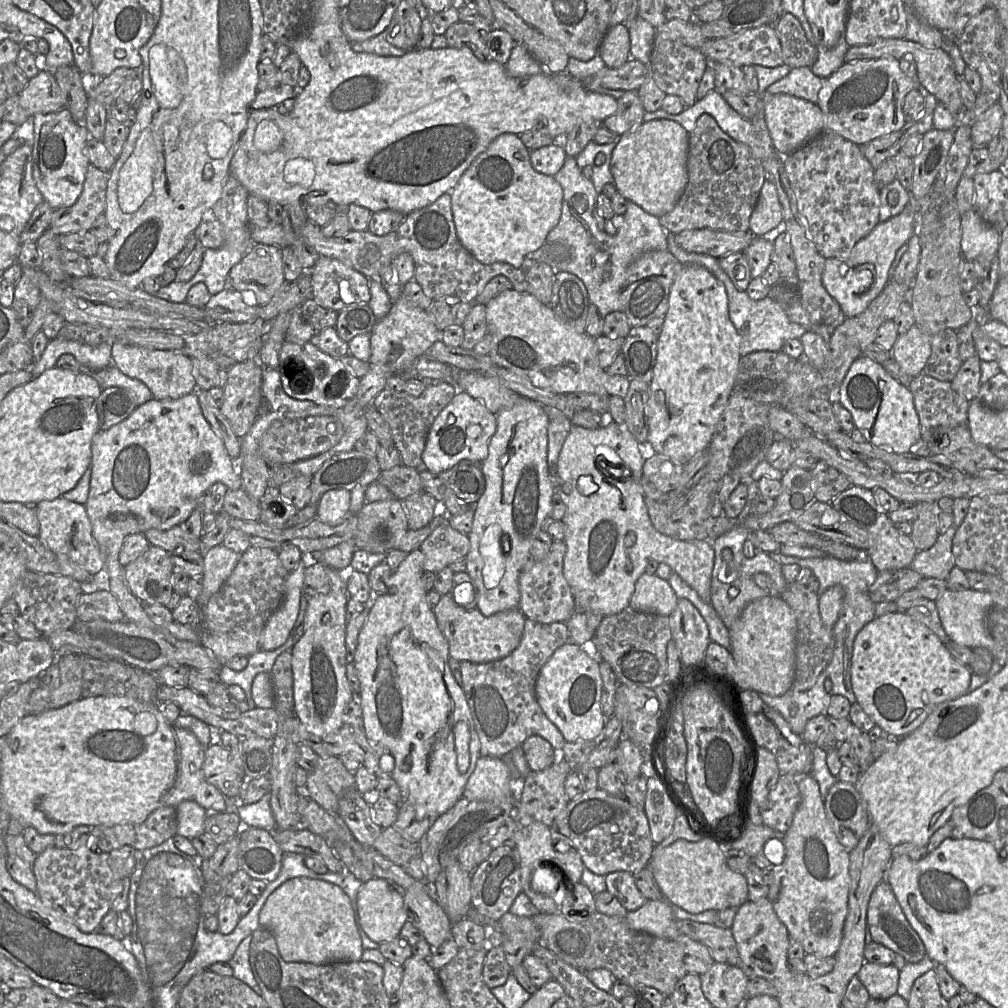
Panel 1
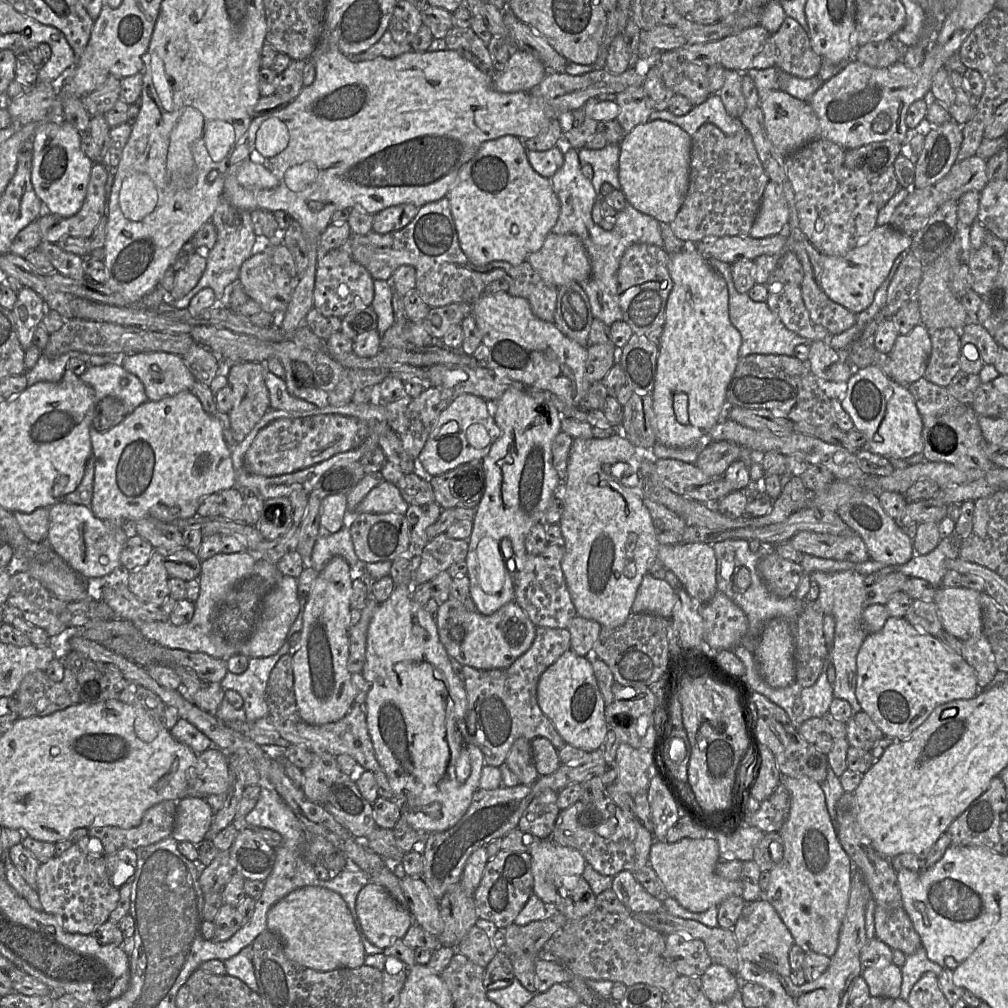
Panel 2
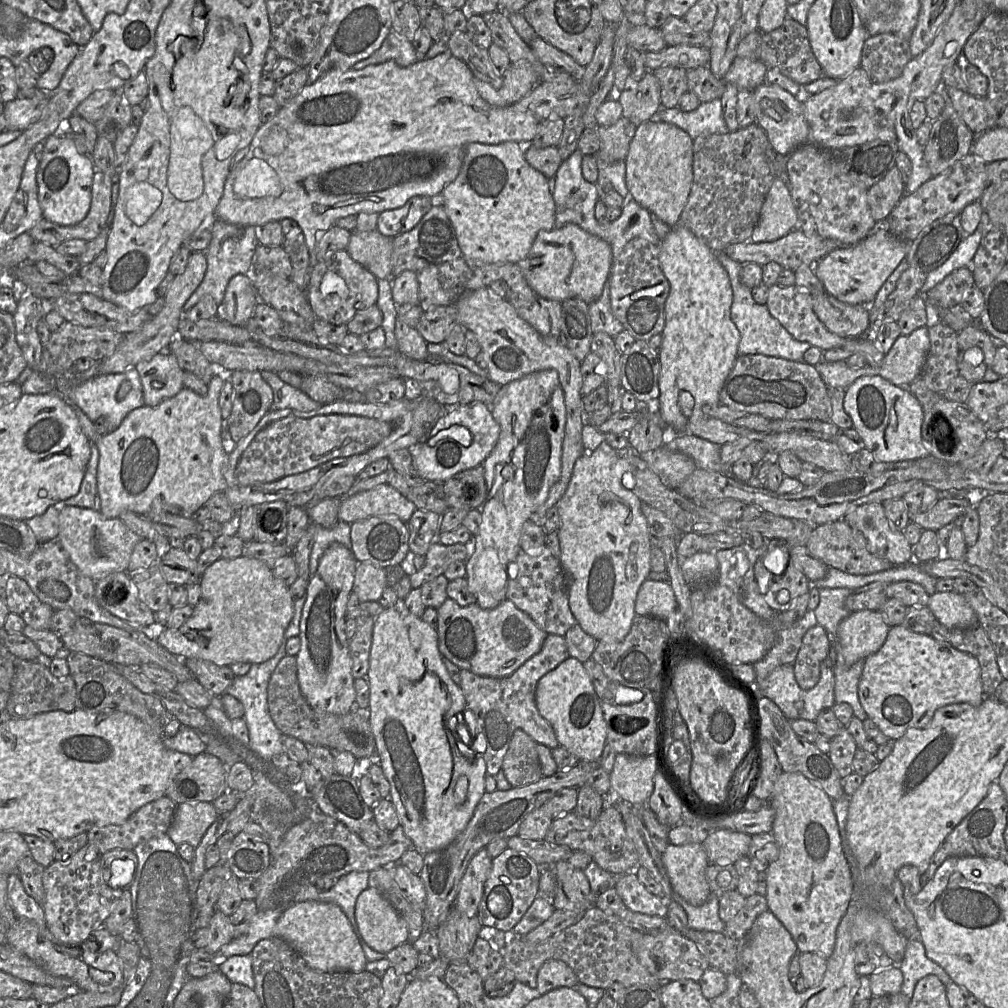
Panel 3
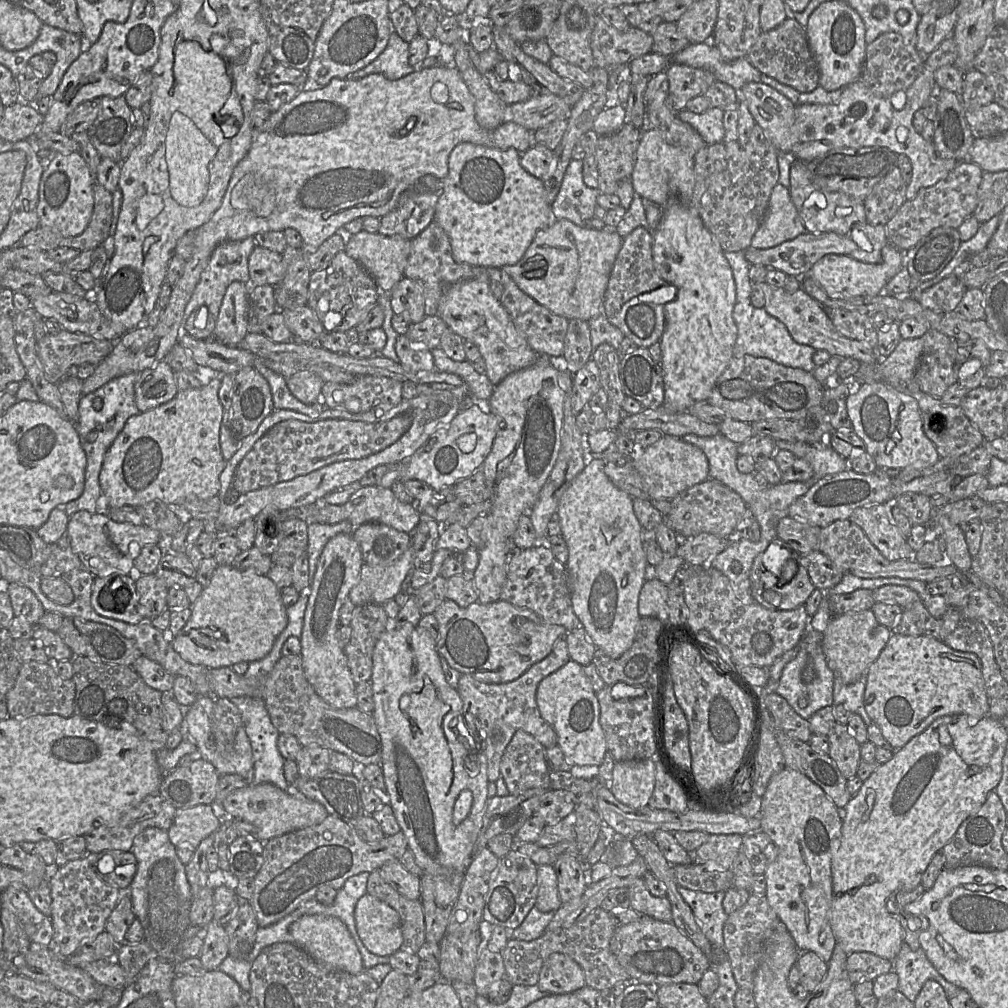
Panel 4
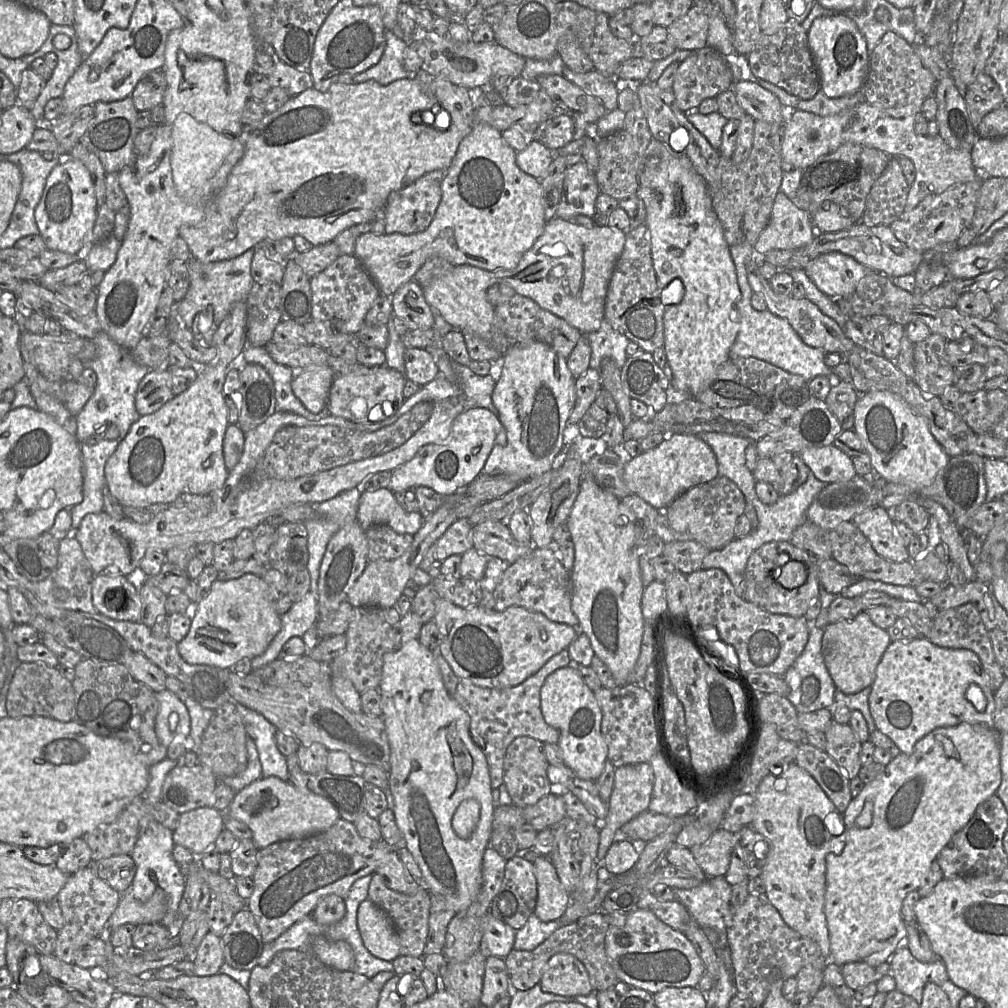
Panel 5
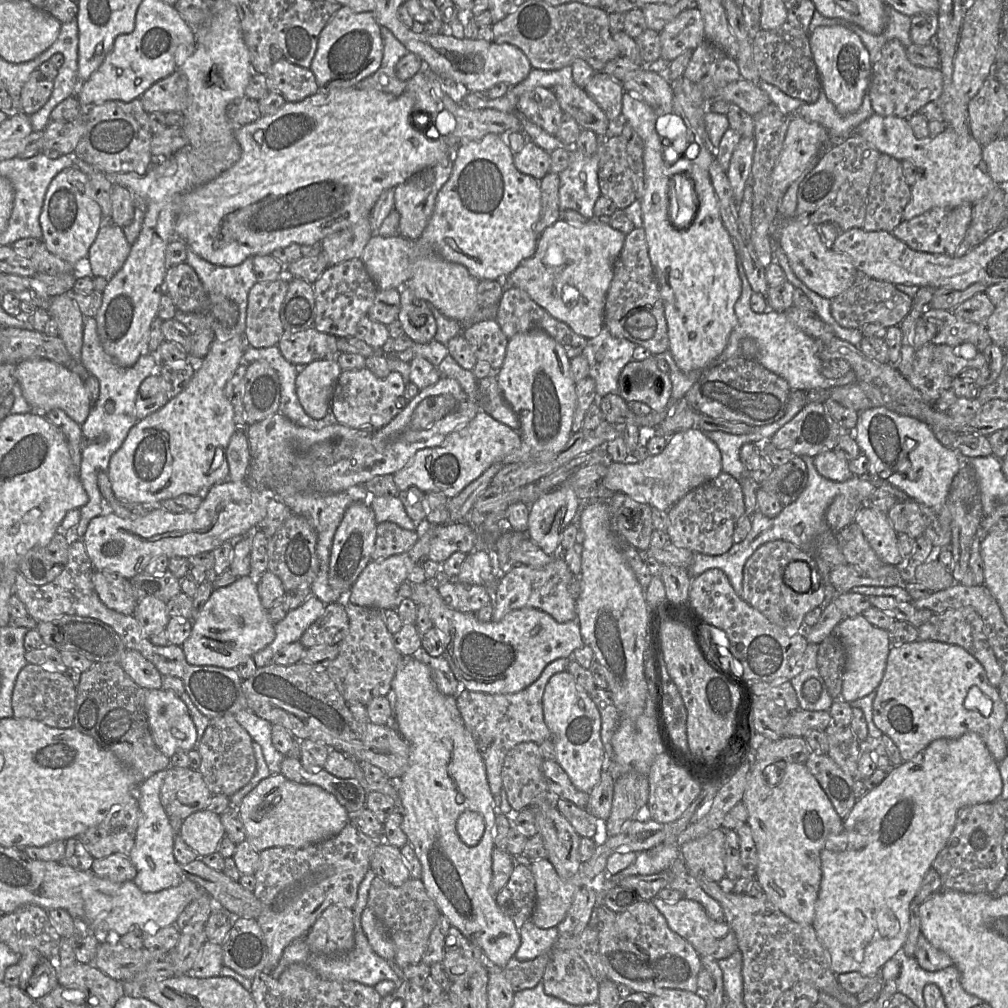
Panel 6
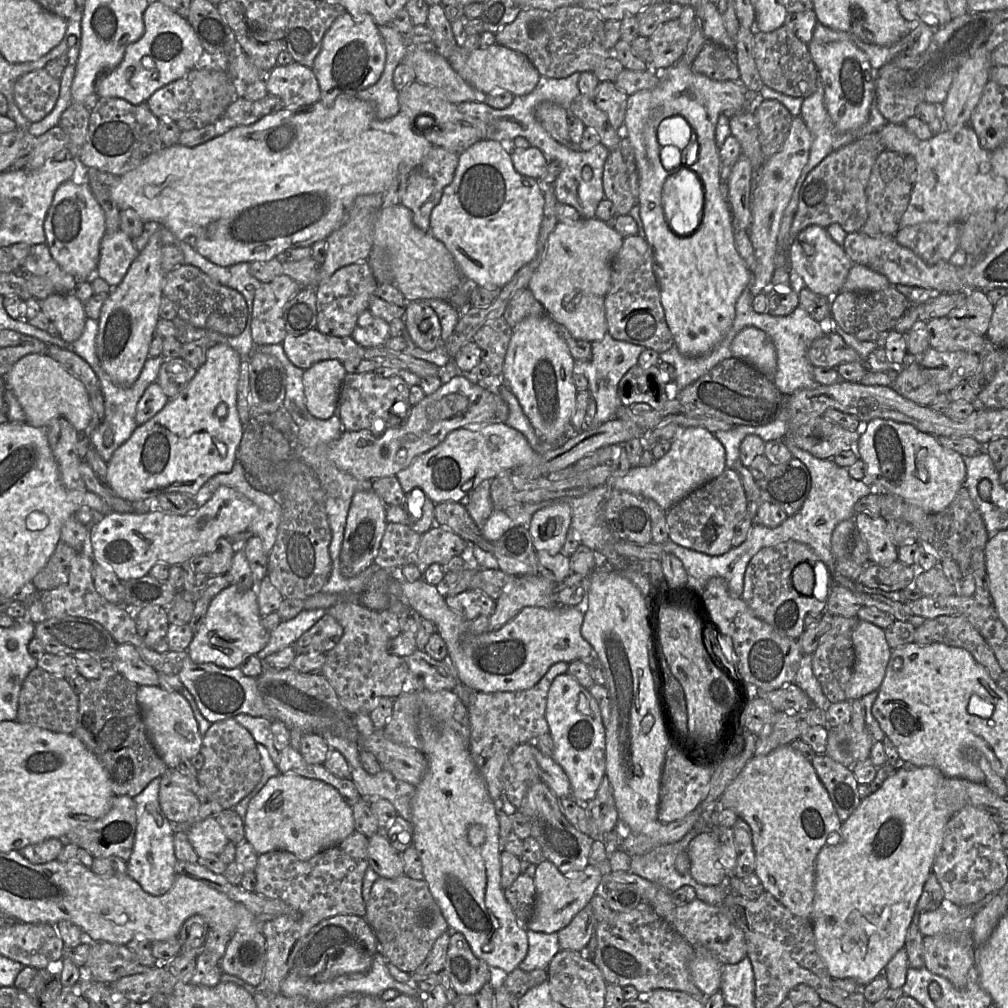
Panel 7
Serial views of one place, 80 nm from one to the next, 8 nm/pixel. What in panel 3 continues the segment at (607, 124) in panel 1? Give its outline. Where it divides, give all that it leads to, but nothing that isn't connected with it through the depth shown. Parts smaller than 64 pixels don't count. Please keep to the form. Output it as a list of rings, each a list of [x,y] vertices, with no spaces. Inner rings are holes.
[[[647,72],[637,84],[626,83],[618,100],[622,106],[622,117],[635,126],[649,121],[662,108],[660,95],[660,83],[652,72]]]

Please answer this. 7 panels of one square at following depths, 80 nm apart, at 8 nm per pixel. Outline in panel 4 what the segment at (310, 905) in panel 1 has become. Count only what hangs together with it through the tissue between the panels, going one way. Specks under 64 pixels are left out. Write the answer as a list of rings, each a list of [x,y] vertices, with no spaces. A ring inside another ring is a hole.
[[[304,915],[289,926],[292,943],[308,953],[319,965],[350,974],[363,972],[362,956],[346,925],[337,917]]]

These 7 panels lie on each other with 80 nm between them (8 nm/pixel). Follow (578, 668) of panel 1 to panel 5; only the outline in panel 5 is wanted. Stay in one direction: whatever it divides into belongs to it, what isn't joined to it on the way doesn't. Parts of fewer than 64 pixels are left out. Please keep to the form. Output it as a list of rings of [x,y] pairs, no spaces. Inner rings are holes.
[[[575,665],[557,669],[546,678],[540,704],[545,722],[559,731],[557,744],[564,764],[581,779],[596,781],[608,759],[608,746],[601,732],[602,710]]]

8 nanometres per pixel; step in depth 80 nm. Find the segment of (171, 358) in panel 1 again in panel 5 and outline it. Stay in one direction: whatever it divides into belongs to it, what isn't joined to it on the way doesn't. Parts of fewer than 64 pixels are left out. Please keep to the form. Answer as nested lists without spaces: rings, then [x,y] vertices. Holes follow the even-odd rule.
[[[168,367],[151,369],[138,385],[135,406],[140,416],[158,411],[174,397]]]

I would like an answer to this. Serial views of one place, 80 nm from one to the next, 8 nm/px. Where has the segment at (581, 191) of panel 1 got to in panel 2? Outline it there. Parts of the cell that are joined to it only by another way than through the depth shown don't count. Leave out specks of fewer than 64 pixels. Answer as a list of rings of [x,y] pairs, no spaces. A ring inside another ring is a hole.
[[[564,145],[560,146],[563,148],[564,162],[562,167],[550,178],[553,191],[560,201],[560,213],[551,232],[558,235],[576,235],[583,243],[590,260],[591,275],[585,282],[579,284],[589,298],[593,317],[610,326],[615,321],[623,320],[617,280],[620,260],[625,250],[635,243],[645,243],[663,248],[661,223],[627,203],[625,208],[616,214],[613,229],[611,231],[603,230],[592,219],[592,209],[598,201],[598,197],[592,181],[582,174],[578,150]]]

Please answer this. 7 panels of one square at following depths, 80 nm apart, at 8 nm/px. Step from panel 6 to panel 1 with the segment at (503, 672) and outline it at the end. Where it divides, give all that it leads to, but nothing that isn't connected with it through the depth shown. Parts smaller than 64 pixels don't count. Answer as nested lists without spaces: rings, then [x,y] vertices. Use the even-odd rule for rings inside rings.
[[[450,594],[441,596],[433,611],[438,627],[447,639],[450,657],[474,663],[492,662],[508,656],[519,645],[526,621],[519,608],[486,617],[477,608],[465,609],[458,605]]]

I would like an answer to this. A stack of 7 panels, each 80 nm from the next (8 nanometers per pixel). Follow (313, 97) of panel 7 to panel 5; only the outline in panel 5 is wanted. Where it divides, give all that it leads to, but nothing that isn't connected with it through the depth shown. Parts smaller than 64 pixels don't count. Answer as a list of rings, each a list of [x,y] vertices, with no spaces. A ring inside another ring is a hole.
[[[277,60],[272,73],[268,76],[271,88],[286,89],[291,97],[313,88],[313,79],[309,71],[300,71]]]

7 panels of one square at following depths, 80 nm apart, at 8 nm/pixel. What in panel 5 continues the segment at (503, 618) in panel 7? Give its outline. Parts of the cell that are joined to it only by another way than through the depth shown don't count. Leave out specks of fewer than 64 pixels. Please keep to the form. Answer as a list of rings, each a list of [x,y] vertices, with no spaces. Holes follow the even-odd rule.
[[[535,547],[528,555],[506,566],[494,591],[494,598],[496,611],[520,606],[529,611],[540,612],[556,623],[579,625],[578,618],[572,611],[570,572],[564,568],[554,547]]]

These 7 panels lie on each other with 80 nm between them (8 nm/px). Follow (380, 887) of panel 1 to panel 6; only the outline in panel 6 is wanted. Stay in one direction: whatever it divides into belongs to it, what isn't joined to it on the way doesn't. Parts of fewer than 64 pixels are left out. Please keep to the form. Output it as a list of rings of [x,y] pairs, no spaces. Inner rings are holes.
[[[369,907],[362,911],[361,927],[374,952],[386,961],[394,961],[394,945],[383,924]]]

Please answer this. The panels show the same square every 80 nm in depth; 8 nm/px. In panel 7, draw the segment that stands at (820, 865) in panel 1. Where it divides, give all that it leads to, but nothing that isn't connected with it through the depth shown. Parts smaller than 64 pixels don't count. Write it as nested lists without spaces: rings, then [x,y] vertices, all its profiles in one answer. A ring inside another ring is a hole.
[[[789,744],[780,746],[765,756],[753,756],[739,775],[728,785],[718,800],[723,808],[732,809],[752,830],[755,851],[755,874],[764,891],[769,892],[793,914],[810,918],[815,896],[815,867],[820,850],[828,836],[839,832],[842,822],[829,793],[819,779],[811,761]]]

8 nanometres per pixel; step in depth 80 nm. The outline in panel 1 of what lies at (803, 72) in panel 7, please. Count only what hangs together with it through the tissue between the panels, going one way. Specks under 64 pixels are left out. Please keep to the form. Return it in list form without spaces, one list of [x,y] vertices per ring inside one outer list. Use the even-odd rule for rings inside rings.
[[[783,13],[775,26],[780,41],[784,64],[791,69],[812,67],[817,60],[816,46],[808,41],[798,19]]]

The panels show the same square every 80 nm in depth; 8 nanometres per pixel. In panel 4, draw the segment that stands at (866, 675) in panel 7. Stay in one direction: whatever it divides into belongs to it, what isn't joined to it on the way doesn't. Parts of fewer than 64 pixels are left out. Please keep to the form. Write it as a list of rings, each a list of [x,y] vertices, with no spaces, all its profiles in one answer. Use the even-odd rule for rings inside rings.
[[[871,610],[833,616],[823,633],[822,648],[828,667],[845,684],[857,682],[890,639],[891,629],[881,625]]]

